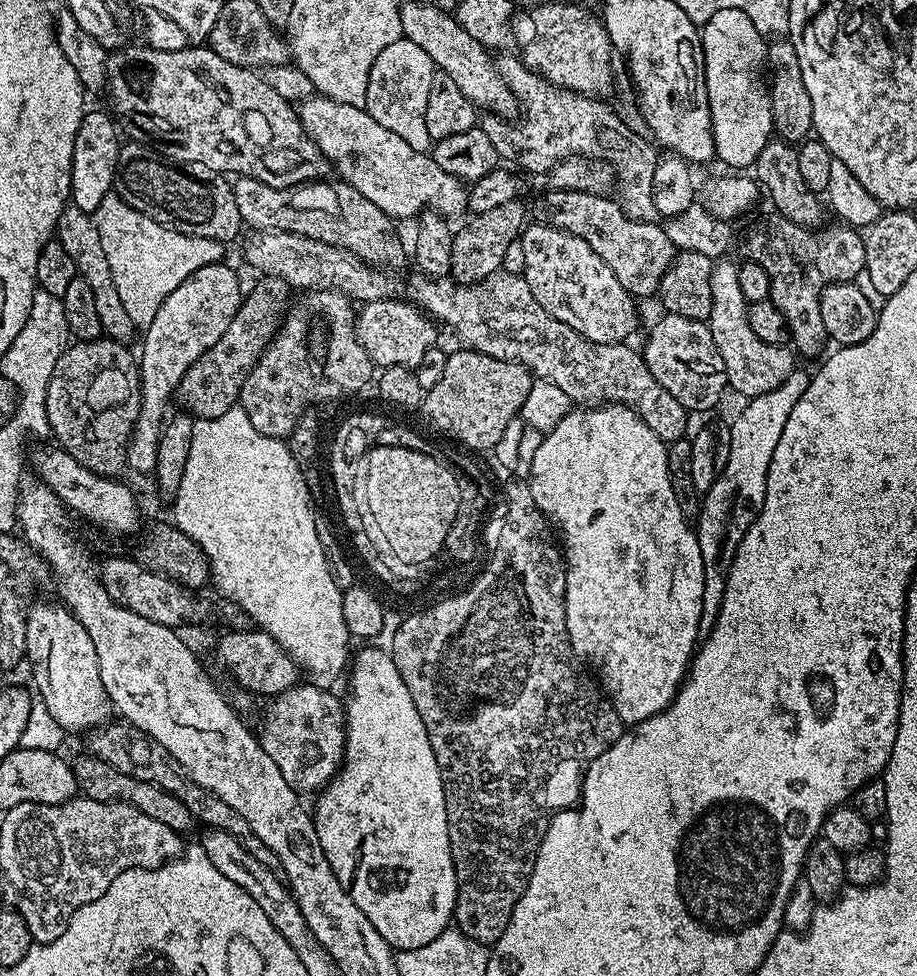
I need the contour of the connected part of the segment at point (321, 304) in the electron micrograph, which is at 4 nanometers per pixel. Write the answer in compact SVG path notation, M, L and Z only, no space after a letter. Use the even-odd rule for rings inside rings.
M308 290L301 296L304 297L302 297L297 304L295 301L295 303L289 307L286 315L283 317L280 331L277 332L275 338L268 343L268 349L260 355L256 365L245 374L244 381L240 387L238 407L242 410L246 410L246 418L250 418L250 422L253 424L254 430L258 430L258 434L266 434L267 436L274 436L277 438L288 438L292 431L295 430L295 426L300 420L300 416L303 412L311 409L313 406L321 406L320 404L326 403L327 400L340 400L343 396L352 396L355 392L362 391L364 383L371 378L372 372L374 376L372 359L366 354L366 350L360 341L360 337L356 335L357 313L354 311L353 301L349 300L347 296L343 295L343 293L331 290Z

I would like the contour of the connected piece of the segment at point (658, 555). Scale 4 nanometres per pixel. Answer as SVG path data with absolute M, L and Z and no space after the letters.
M621 404L584 406L579 411L578 414L573 411L568 412L551 432L543 437L530 465L532 476L529 475L527 481L534 494L534 502L538 510L543 512L545 520L554 525L558 536L560 531L560 536L564 539L562 555L568 573L566 607L572 649L589 669L596 668L595 675L598 677L599 687L606 690L608 699L612 701L612 708L619 714L621 721L649 720L651 716L664 712L666 706L672 703L682 683L682 674L687 673L690 657L698 648L696 628L698 629L698 617L702 614L702 586L704 585L702 554L697 552L696 537L690 534L689 521L682 518L678 498L672 494L672 479L666 471L665 441L656 439L656 435L648 431L645 424L641 424L639 418L632 415L632 412Z

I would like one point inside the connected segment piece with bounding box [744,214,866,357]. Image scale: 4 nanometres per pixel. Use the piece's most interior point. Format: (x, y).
(801, 261)

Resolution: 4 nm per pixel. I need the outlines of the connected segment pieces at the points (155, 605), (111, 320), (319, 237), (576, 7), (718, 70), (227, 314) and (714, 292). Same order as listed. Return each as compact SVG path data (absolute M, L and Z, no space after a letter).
M112 556L104 565L99 565L98 573L101 586L113 602L142 618L175 630L181 627L179 624L196 624L200 619L205 619L205 610L191 591L154 570L146 570L135 558L128 557L127 560L124 556Z
M69 206L64 209L59 222L56 223L55 239L60 241L66 254L74 258L77 273L90 286L104 336L109 340L128 342L128 339L135 334L136 328L138 332L138 324L130 318L126 306L122 306L122 298L118 298L118 286L114 286L112 264L106 262L106 250L102 246L102 238L96 229L95 219L89 213Z
M249 176L239 177L231 185L234 194L234 206L238 206L238 214L245 225L248 224L252 230L260 232L293 232L306 238L314 238L318 242L326 242L330 246L345 248L347 252L354 254L362 262L371 264L381 270L389 270L395 264L404 260L404 244L400 241L400 232L397 221L387 216L370 198L362 198L354 186L343 182L336 184L324 184L328 182L309 182L298 184L295 188L275 188L266 186L266 182L258 182Z
M540 4L532 12L532 25L521 34L524 43L522 59L531 72L536 72L544 80L549 80L558 88L567 88L570 92L579 92L593 98L603 97L603 92L612 88L612 56L614 49L604 21L588 8L580 4Z
M718 10L718 14L699 29L699 34L704 51L706 98L710 102L715 159L721 160L728 170L751 169L774 132L770 84L766 79L765 37L742 10Z
M216 261L210 264L201 264L200 268L192 272L191 276L184 279L181 286L169 291L166 302L158 306L158 310L152 314L152 319L147 321L144 332L144 345L138 351L138 367L140 369L140 409L138 418L132 427L132 435L128 438L127 467L137 468L140 472L151 473L155 466L155 451L158 450L158 442L161 428L165 425L166 413L169 411L168 399L173 399L175 390L181 382L181 378L208 350L218 342L226 332L234 314L240 309L240 303L244 297L243 287L240 288L240 280L237 274L224 262Z
M728 258L717 259L713 263L710 294L712 309L706 323L718 354L722 354L722 366L726 366L728 388L741 392L744 398L751 398L782 386L782 382L786 382L786 378L790 378L790 374L797 367L797 357L791 347L762 342L762 338L758 338L758 334L750 330L749 303L742 298L742 290L738 287L738 267L735 263L731 264Z

